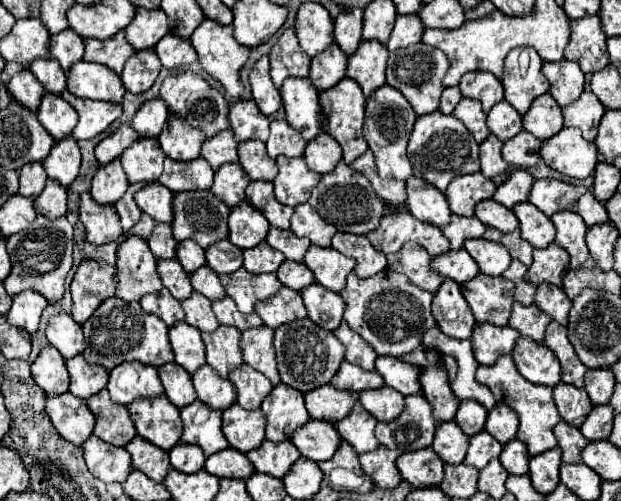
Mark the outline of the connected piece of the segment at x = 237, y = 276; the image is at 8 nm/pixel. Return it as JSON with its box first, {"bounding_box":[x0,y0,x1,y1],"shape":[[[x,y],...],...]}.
{"bounding_box":[220,267,282,315],"shape":[[[244,267],[234,273],[220,275],[220,281],[226,295],[236,301],[242,315],[250,315],[256,309],[258,301],[268,301],[282,287],[276,273],[256,275],[246,271]]]}

